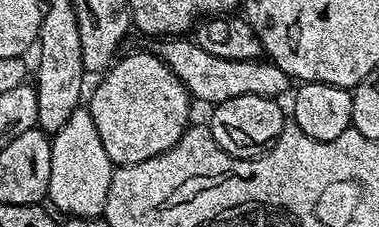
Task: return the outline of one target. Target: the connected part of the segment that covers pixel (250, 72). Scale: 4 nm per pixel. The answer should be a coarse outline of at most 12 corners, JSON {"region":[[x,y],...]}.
{"region":[[182,35],[152,52],[195,102],[289,94],[269,59],[216,59]]}

